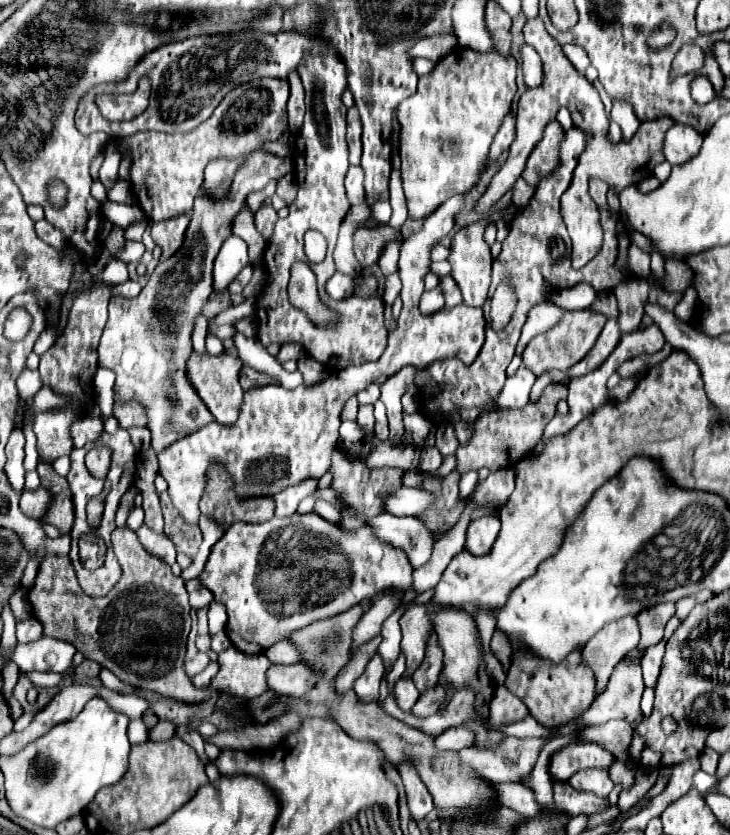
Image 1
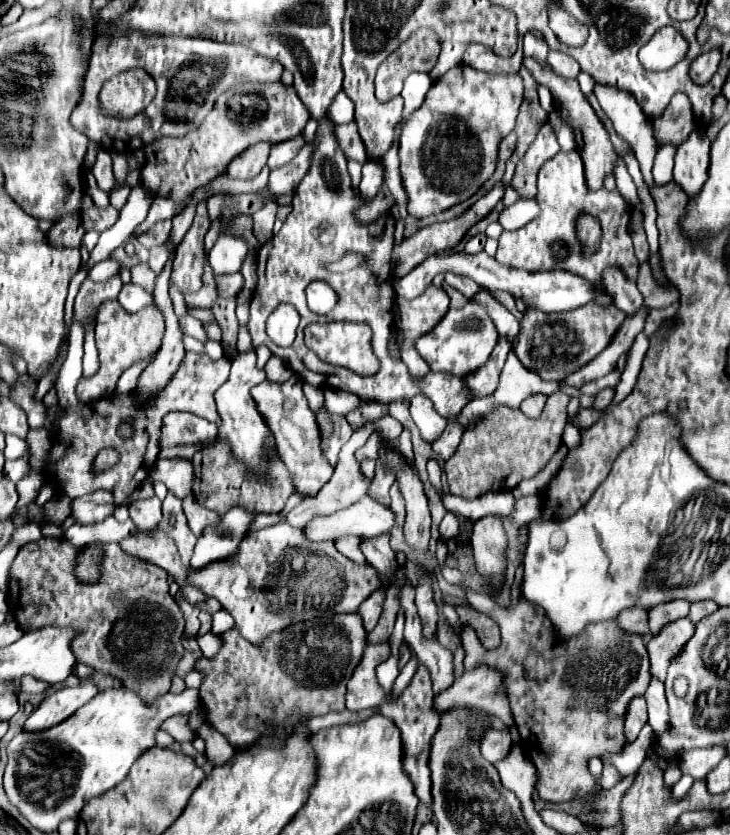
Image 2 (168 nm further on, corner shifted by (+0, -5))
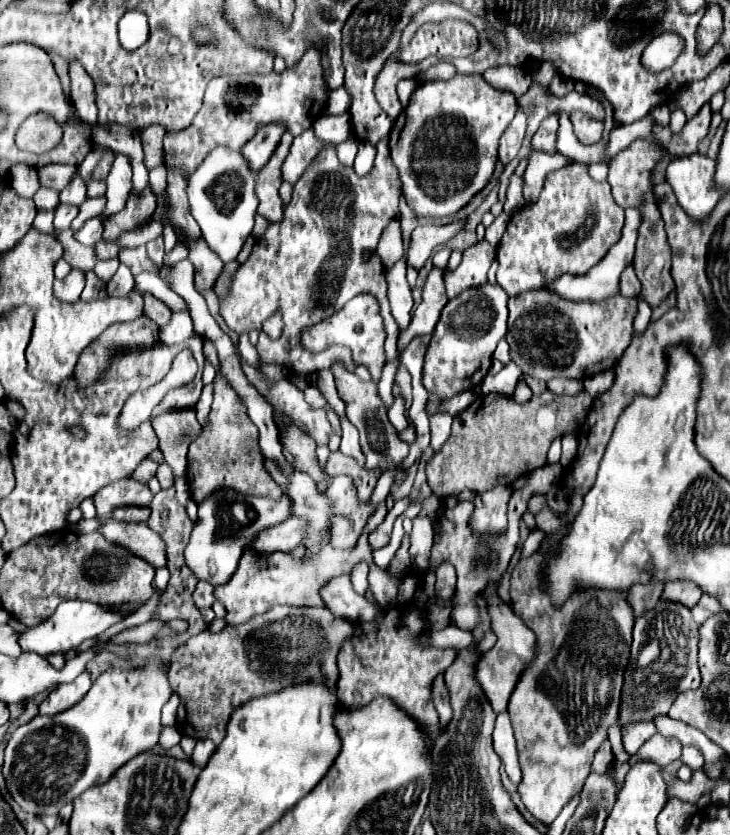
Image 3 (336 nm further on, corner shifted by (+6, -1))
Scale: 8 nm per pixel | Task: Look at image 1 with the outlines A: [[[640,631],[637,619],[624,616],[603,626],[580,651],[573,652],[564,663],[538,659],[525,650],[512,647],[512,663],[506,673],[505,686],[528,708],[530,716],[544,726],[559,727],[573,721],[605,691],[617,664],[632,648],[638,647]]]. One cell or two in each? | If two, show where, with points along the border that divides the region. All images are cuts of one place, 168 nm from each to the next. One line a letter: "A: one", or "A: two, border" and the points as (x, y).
A: two, border (581, 650), (581, 662), (593, 672), (595, 680), (594, 692), (596, 694)

